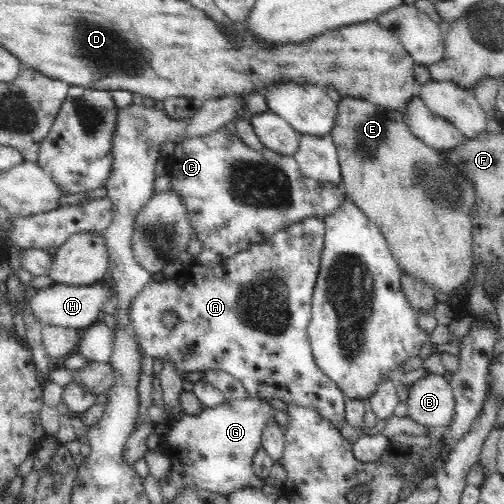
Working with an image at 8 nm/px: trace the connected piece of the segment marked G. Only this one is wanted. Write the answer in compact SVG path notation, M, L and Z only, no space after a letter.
M248 397L244 398L244 400L226 399L222 404L214 408L205 407L196 416L184 413L179 420L169 417L166 423L170 431L168 435L161 437L157 447L157 450L166 454L172 462L170 476L164 481L158 480L164 501L172 502L176 498L175 494L187 486L194 486L210 490L214 493L228 495L234 492L234 490L251 484L252 476L255 476L252 469L252 460L257 451L262 447L262 430L266 428L268 421L276 421L272 409L268 405L268 401Z

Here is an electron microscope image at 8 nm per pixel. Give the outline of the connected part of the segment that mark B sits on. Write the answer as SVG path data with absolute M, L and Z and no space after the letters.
M428 373L409 386L406 414L422 427L448 427L455 411L453 388L444 375Z

